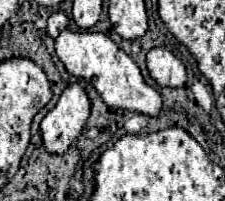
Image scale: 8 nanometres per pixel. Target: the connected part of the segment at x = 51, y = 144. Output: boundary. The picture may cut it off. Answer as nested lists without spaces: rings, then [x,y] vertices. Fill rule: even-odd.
[[[76,82],[64,88],[58,104],[40,122],[42,144],[50,154],[64,154],[80,136],[90,116],[90,98]]]

